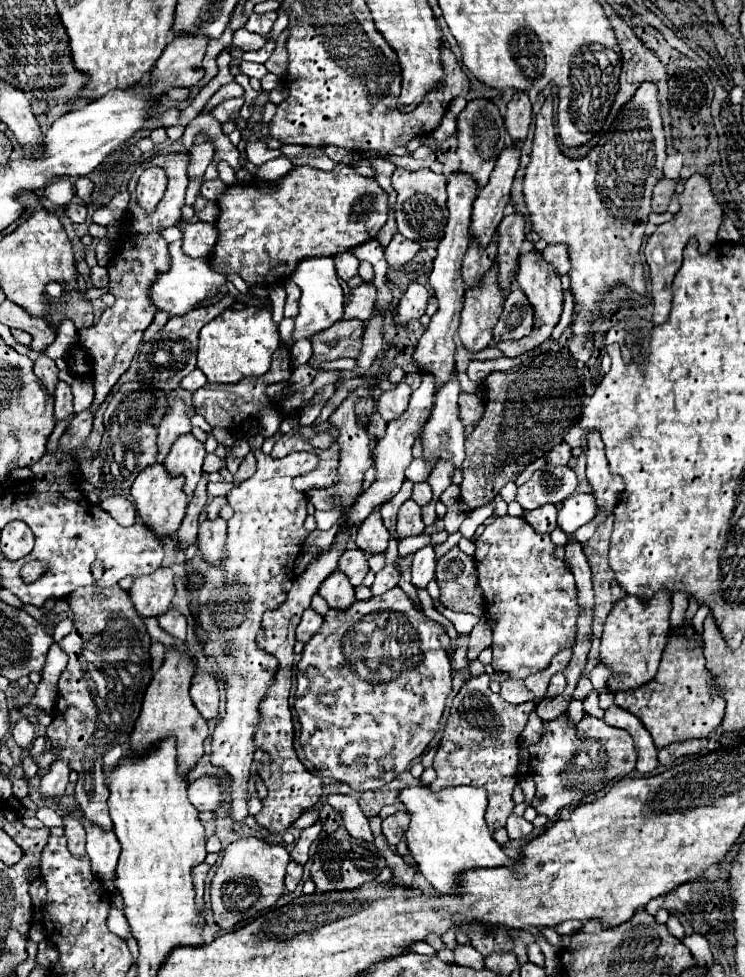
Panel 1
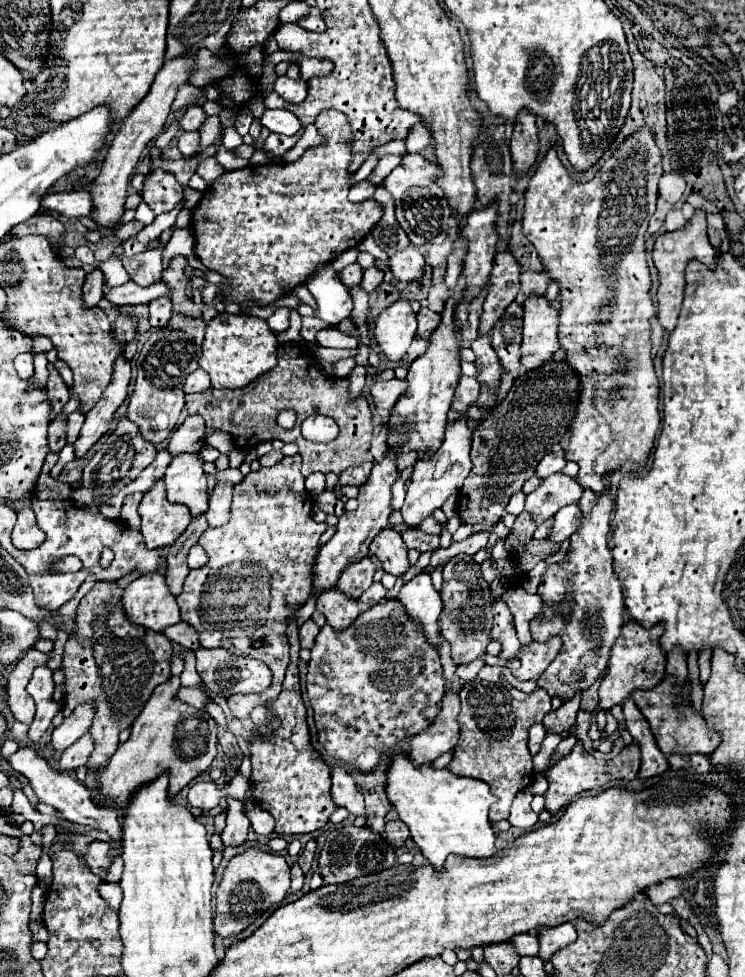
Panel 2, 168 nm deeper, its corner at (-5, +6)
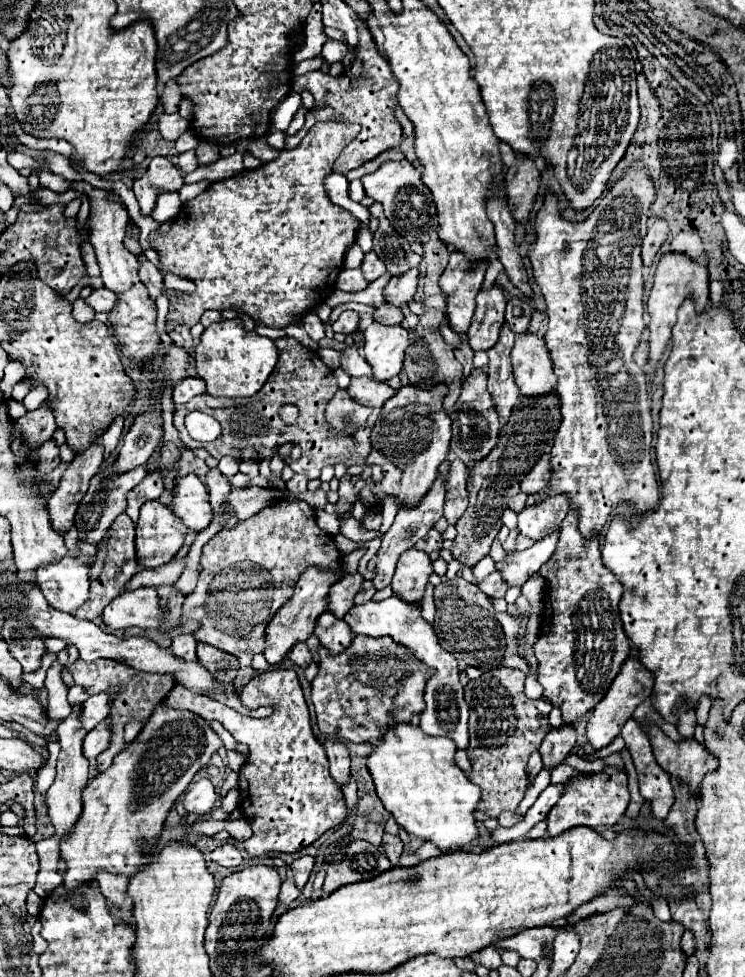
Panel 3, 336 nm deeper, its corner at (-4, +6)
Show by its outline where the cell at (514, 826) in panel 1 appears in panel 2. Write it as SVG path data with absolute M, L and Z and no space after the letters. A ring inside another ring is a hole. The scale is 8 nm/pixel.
M528 789L520 791L520 795L516 795L512 809L510 809L510 817L508 817L508 821L514 827L532 829L538 823L538 815L530 809L530 801L532 801L532 793Z

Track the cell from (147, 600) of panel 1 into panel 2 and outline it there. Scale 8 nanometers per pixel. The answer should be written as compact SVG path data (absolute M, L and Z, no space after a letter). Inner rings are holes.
M162 573L140 575L124 589L124 611L132 623L164 631L168 625L180 621L176 597L168 591Z

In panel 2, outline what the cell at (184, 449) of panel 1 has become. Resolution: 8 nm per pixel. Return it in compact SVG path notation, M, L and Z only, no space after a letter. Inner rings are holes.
M180 453L172 459L164 475L170 503L184 503L192 515L208 509L208 489L204 461L200 453Z

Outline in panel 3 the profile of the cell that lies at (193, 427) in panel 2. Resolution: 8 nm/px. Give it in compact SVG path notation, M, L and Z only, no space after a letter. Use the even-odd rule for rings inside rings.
M153 471L135 489L131 489L127 493L127 509L125 509L125 513L131 517L133 523L139 517L141 505L147 503L147 501L159 499L161 493L163 493L163 489L165 487L163 487L163 475L161 475L161 471Z

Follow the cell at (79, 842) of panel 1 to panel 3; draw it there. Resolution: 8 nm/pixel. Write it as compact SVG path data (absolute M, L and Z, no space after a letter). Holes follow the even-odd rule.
M99 873L99 889L105 895L111 915L119 915L119 923L133 923L131 919L131 897L127 895L127 877L113 873Z

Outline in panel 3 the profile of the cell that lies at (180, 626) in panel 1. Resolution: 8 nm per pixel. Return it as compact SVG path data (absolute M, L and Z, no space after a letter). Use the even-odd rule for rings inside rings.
M179 635L173 639L173 645L171 645L171 651L173 655L181 657L181 659L187 659L187 661L197 661L197 655L195 655L195 637L193 635Z

